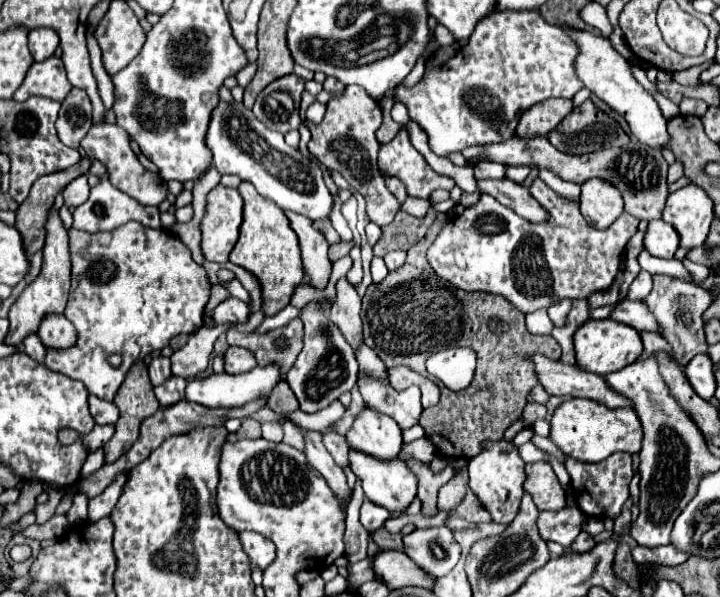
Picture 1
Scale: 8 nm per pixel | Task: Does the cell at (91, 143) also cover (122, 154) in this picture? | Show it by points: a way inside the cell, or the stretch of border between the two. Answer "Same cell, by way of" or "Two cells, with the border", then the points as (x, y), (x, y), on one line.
Same cell, by way of (107, 149)

